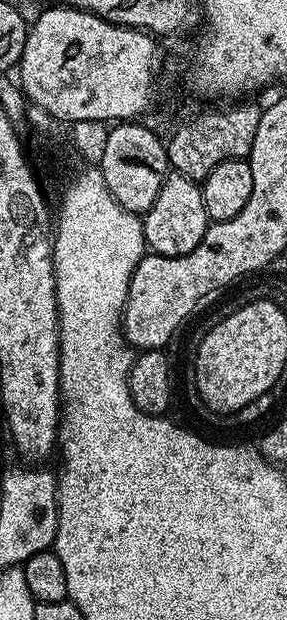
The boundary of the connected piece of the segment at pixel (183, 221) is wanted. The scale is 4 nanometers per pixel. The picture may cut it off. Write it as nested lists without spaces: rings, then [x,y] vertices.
[[[174,172],[168,173],[161,184],[161,192],[157,192],[157,200],[153,200],[153,208],[142,215],[143,235],[150,253],[161,256],[185,256],[201,244],[209,225],[205,212],[205,200],[200,183],[189,180]]]

